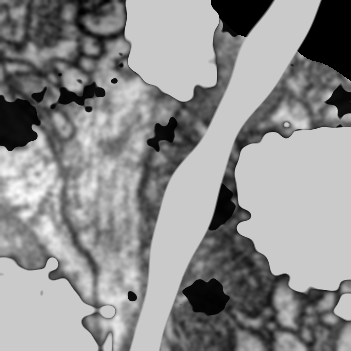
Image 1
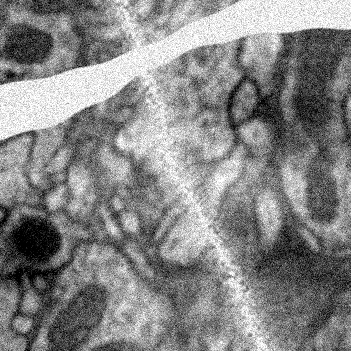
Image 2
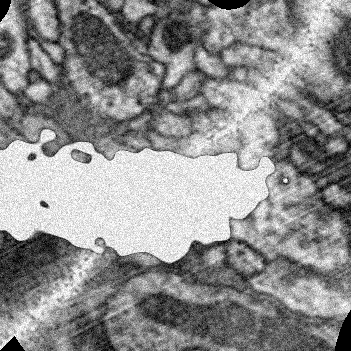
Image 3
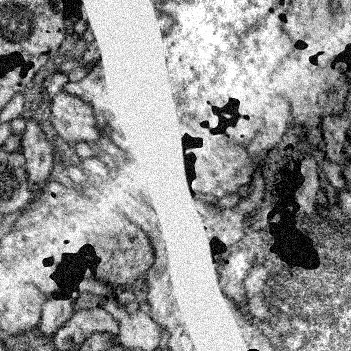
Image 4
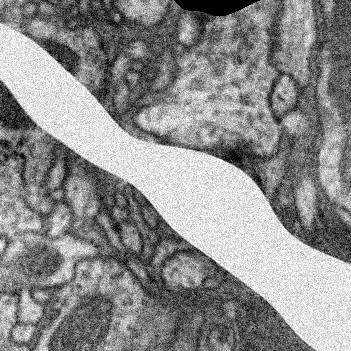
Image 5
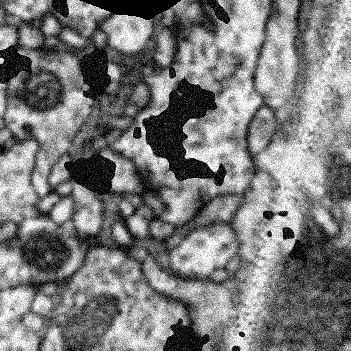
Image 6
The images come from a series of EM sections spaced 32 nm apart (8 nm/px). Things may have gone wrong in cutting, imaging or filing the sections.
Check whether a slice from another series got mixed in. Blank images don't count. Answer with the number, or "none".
1

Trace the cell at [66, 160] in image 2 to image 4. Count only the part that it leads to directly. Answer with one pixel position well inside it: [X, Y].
[15, 108]

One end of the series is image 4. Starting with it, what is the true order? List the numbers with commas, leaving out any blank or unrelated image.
4, 6, 2, 5, 3

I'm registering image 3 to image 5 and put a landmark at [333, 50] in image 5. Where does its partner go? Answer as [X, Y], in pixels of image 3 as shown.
[272, 321]

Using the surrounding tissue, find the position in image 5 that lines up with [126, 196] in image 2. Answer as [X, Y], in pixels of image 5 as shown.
[126, 208]

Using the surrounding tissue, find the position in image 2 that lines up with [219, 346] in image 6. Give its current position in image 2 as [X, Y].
[201, 346]

